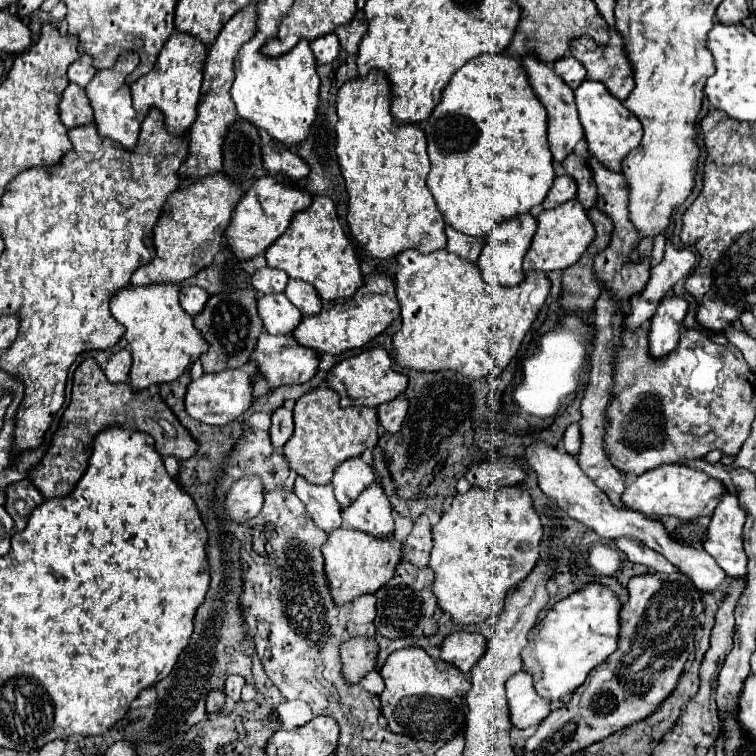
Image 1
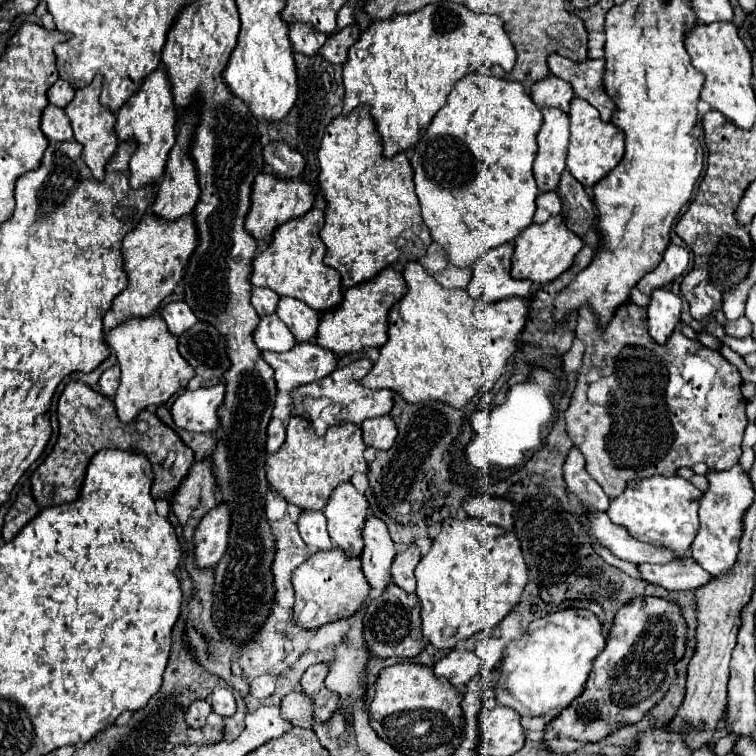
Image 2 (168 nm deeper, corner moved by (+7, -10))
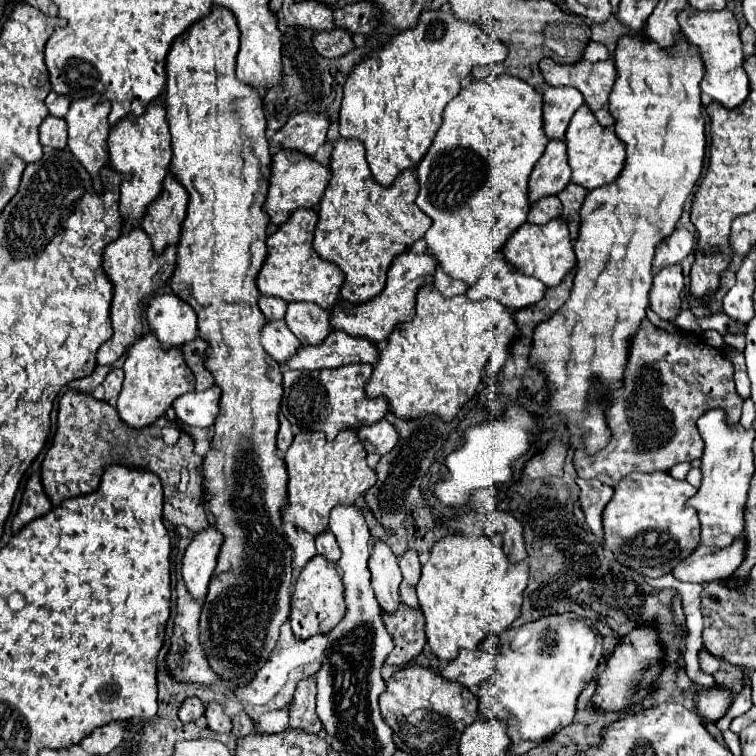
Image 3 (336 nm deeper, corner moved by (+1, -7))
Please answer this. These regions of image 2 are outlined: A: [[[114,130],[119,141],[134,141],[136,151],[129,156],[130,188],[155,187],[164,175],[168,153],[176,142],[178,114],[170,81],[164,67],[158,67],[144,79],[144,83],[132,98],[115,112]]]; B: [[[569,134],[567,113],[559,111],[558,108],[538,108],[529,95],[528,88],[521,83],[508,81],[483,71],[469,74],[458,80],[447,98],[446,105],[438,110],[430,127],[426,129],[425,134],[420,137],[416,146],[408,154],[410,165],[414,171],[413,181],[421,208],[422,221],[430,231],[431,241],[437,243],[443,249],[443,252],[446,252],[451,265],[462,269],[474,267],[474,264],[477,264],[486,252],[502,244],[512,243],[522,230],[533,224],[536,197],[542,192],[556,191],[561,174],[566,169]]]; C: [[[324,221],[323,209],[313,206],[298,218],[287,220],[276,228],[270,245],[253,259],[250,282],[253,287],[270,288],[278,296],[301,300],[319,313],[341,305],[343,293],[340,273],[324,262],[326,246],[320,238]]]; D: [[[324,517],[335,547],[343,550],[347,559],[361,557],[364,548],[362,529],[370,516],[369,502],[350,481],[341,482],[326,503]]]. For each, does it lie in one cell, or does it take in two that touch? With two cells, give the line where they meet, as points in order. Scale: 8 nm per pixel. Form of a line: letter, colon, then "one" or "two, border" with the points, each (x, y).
A: one
B: two, border (541, 108), (542, 122), (536, 135), (537, 151), (532, 165), (535, 186), (539, 192)
C: one
D: one

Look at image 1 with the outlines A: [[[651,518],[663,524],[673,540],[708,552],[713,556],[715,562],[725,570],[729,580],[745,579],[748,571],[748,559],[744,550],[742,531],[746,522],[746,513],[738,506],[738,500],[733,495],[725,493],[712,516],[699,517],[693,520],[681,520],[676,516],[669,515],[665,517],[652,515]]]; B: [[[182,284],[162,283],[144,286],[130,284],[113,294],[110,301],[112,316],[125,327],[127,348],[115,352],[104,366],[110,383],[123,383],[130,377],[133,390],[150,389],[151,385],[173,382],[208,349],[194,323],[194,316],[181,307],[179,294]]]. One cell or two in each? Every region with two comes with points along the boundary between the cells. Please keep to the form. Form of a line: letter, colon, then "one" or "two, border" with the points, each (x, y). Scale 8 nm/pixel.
A: two, border (710, 516), (706, 534), (701, 544), (702, 548)
B: two, border (127, 347), (131, 356), (128, 376)

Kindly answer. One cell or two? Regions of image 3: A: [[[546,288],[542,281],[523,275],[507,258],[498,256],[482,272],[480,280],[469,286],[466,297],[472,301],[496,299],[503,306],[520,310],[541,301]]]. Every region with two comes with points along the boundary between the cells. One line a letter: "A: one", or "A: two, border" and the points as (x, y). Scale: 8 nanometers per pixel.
A: one

